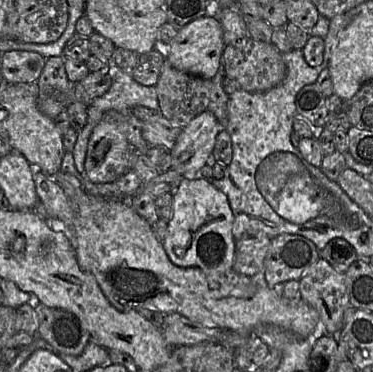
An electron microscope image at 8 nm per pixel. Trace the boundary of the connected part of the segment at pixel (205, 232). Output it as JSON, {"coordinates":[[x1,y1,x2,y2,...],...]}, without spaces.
{"coordinates":[[204,178,182,179,173,194,173,216,162,240,170,261,178,267,198,267,207,277,220,280,232,270,235,240,232,234,234,216,228,197]]}

